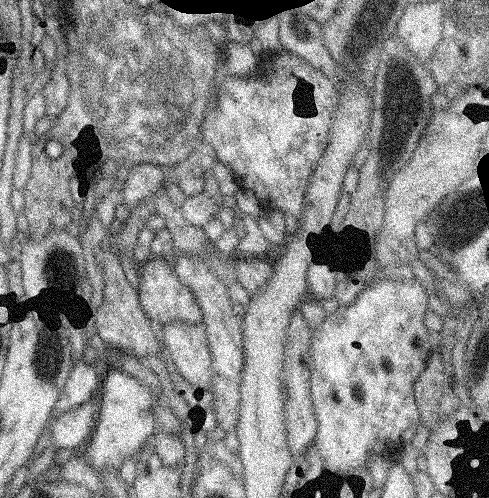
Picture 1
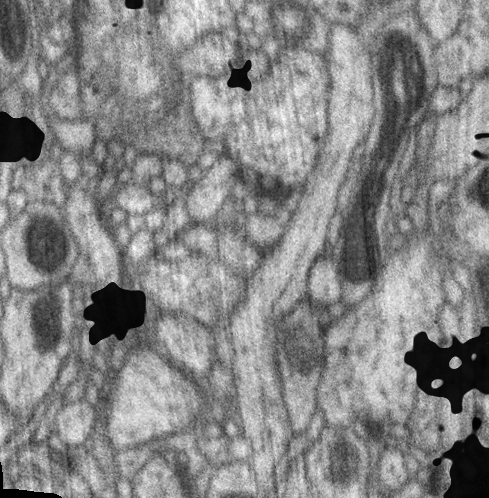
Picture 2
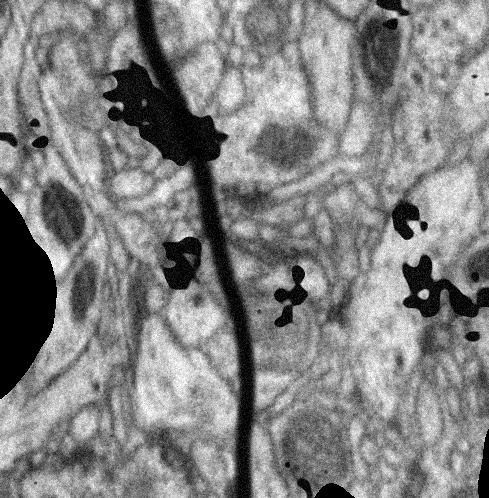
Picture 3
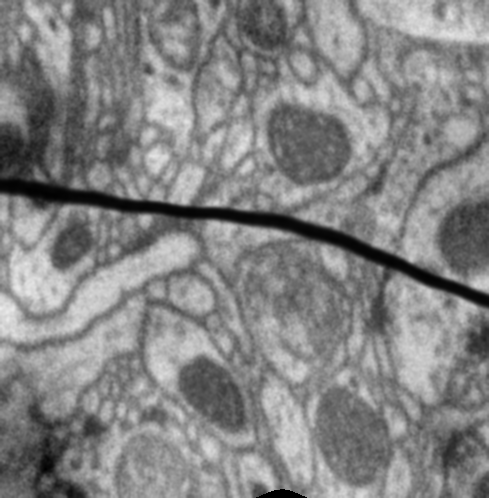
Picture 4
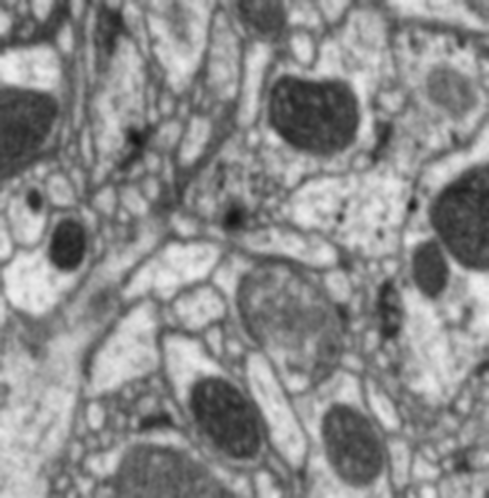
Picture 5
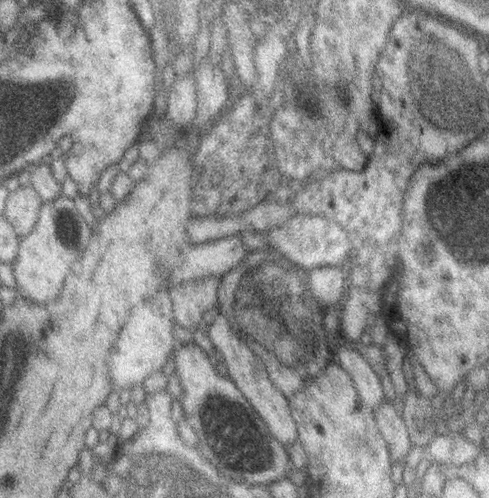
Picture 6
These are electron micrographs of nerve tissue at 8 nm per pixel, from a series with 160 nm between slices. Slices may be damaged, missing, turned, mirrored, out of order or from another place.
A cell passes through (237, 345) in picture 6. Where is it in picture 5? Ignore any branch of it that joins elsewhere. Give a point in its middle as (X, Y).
(286, 439)

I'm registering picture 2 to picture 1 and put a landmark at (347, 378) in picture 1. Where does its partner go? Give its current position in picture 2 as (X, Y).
(347, 379)

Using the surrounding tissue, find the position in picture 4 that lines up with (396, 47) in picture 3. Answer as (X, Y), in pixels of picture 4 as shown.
(407, 57)

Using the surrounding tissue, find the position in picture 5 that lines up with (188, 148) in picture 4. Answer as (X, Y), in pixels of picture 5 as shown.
(190, 138)

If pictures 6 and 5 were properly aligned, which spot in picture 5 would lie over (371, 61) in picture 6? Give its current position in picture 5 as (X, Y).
(369, 62)

